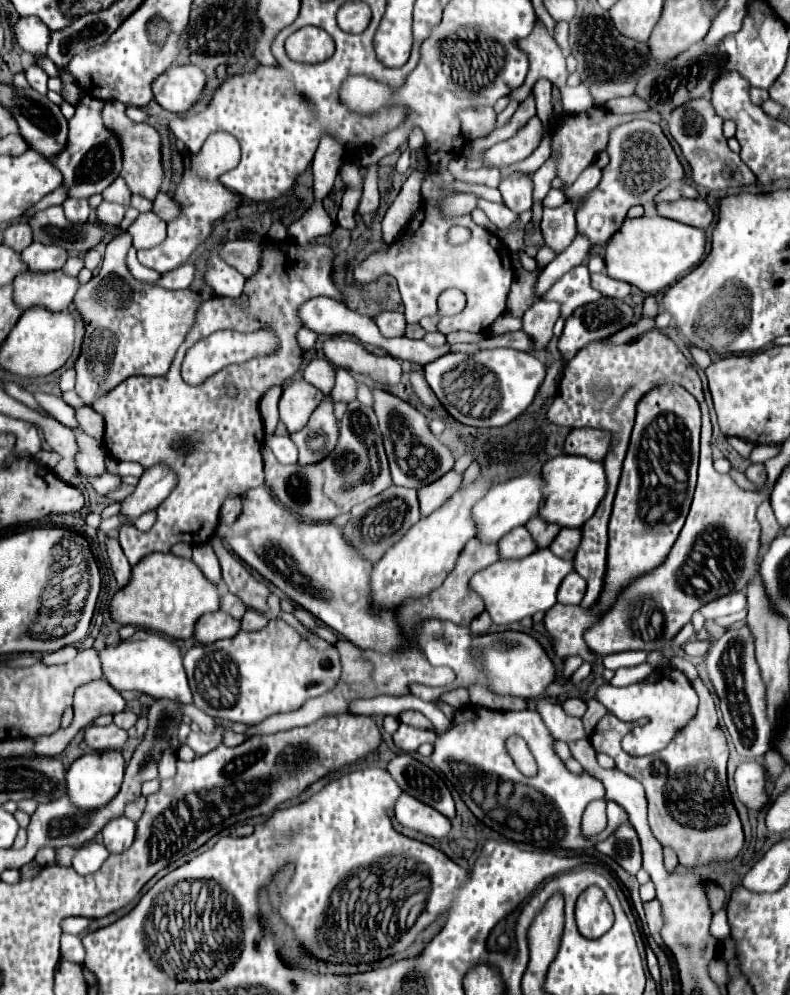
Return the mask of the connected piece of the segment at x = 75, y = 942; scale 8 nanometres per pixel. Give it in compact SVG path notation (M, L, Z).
M63 933L61 935L61 955L65 961L71 963L83 963L85 959L85 947L79 935L71 935L71 933Z

